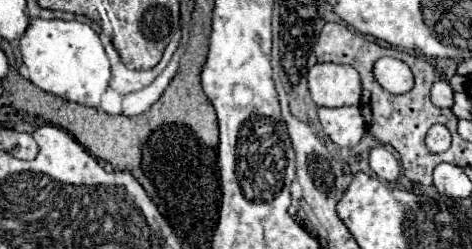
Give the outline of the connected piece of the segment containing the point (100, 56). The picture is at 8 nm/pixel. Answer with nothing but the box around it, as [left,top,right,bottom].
[19,20,111,108]

